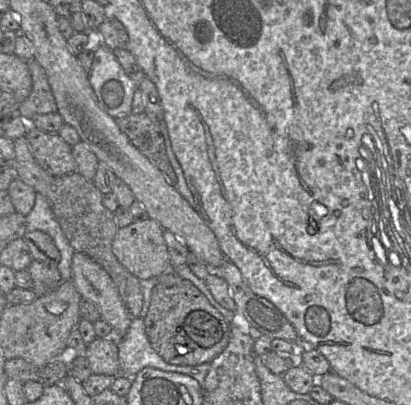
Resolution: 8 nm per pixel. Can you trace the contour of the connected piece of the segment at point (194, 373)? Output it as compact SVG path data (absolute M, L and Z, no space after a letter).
M144 319L131 320L126 333L116 337L120 365L119 375L133 378L139 371L152 367L166 372L176 372L191 376L203 385L210 369L210 363L199 365L172 365L167 363L152 347L145 331Z

